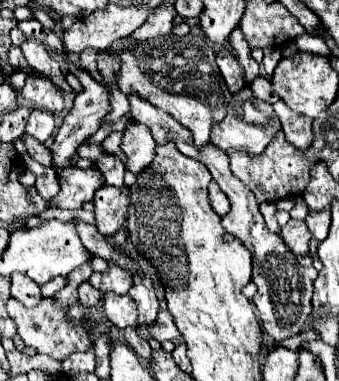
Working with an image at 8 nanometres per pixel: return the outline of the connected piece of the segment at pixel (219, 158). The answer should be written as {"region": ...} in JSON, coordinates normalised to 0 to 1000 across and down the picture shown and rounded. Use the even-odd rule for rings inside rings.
{"region":[[[386,249],[381,255],[381,270],[386,270],[386,297],[392,297],[392,312],[398,318],[416,318],[428,323],[445,349],[451,349],[451,365],[463,375],[487,375],[487,370],[504,370],[516,365],[516,386],[552,407],[558,417],[581,417],[593,428],[611,433],[611,444],[622,449],[628,470],[646,480],[652,501],[676,517],[681,528],[681,554],[658,570],[658,596],[693,617],[746,669],[746,738],[752,748],[764,753],[752,780],[746,780],[746,795],[758,801],[758,816],[764,816],[764,837],[770,837],[770,858],[776,869],[805,890],[805,895],[835,895],[847,885],[864,885],[876,879],[906,832],[917,827],[917,774],[923,774],[923,738],[935,732],[935,711],[929,701],[888,701],[870,680],[870,669],[847,654],[847,643],[835,638],[835,627],[794,606],[782,580],[776,580],[776,564],[764,559],[764,533],[752,522],[752,512],[740,507],[735,491],[723,491],[723,480],[711,480],[676,444],[676,412],[664,396],[628,386],[622,375],[611,381],[569,381],[569,365],[563,365],[563,344],[546,339],[534,323],[522,323],[493,291],[475,291],[469,281],[451,281],[445,270],[428,270],[422,260],[404,260],[404,249]]]}

